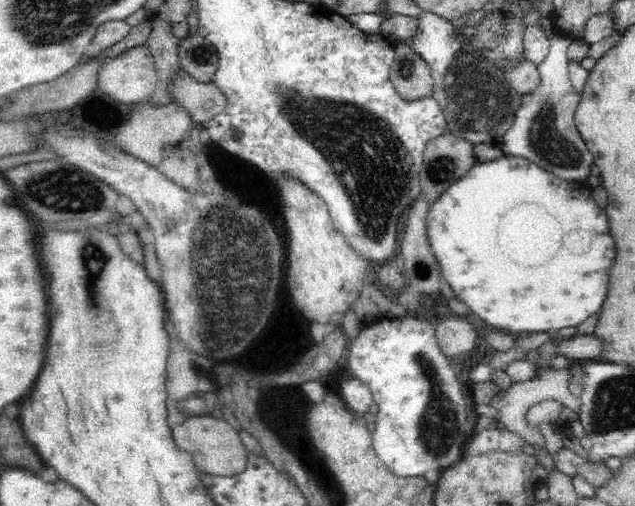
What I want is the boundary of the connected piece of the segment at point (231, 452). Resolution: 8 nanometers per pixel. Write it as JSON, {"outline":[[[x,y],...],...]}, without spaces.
{"outline":[[[212,415],[190,416],[184,423],[171,427],[176,445],[195,462],[201,473],[214,477],[236,477],[246,471],[248,449],[240,434],[228,422],[212,418]]]}

